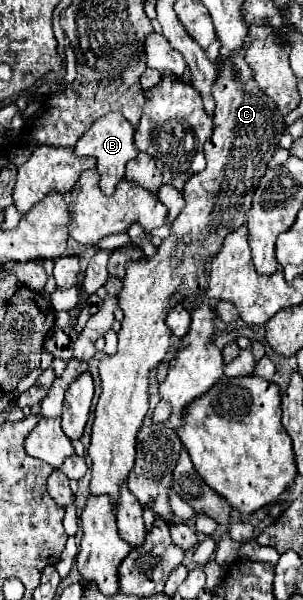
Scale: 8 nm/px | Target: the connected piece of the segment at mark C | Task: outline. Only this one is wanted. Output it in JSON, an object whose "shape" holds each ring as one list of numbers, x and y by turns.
{"shape":[[248,37,246,45,222,63,222,71,218,69,218,79,214,83,214,133,204,143,208,165,186,183,186,207,172,223,170,237,162,241,154,257,132,261,126,267,124,287,118,295,120,309,124,311,122,331,118,333,118,351,114,355,104,355,98,363,102,395,96,405,88,449,92,461,90,495,108,495,114,509,118,507,120,487,128,481,128,475,134,469,136,435,148,413,150,371,166,359,170,347,172,335,164,323,168,309,206,289,204,261,214,257,220,251,224,237,244,223,258,181,276,151,276,135,286,129,284,117,278,115,274,103,270,103,260,91,244,61,244,53,254,39,258,37]]}

